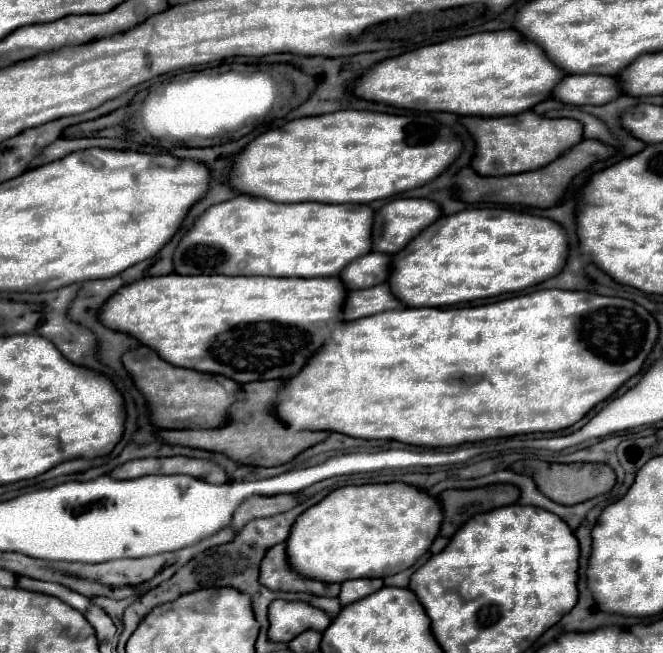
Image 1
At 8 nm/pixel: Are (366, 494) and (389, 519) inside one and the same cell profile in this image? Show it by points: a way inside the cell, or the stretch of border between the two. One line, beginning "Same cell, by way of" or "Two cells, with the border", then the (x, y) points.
Same cell, by way of (371, 512)

